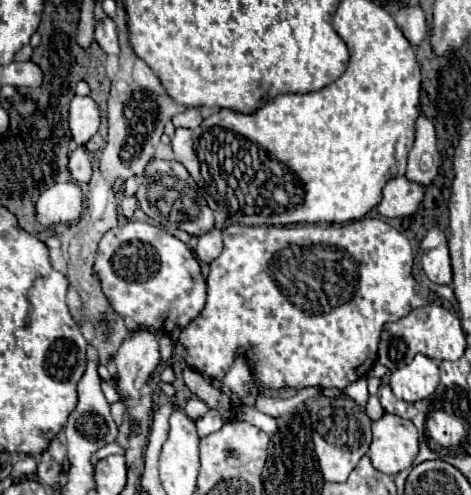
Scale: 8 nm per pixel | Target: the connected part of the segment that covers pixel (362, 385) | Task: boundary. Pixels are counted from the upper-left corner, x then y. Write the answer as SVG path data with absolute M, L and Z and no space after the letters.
M361 379L361 381L355 381L353 385L349 385L343 393L345 395L349 395L351 399L355 399L355 403L357 405L361 405L363 409L365 409L365 405L367 405L367 401L365 401L365 391L367 391L368 385L365 379Z

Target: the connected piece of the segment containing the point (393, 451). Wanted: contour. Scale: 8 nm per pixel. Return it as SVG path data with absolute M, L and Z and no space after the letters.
M383 413L381 419L371 423L373 441L369 447L369 459L377 471L397 475L413 465L417 457L417 429L409 419Z

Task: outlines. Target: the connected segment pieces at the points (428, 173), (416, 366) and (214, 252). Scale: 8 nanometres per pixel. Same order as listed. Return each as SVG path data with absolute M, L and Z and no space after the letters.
M419 115L419 119L415 121L415 145L409 151L409 163L405 175L411 181L417 181L427 187L437 175L437 167L439 167L439 151L437 151L435 127L429 117Z
M419 353L409 365L391 375L389 385L397 399L407 403L421 401L435 393L439 385L439 367L433 359Z
M211 229L205 235L199 235L197 247L195 247L195 255L199 261L213 261L223 249L223 241L221 241L221 229Z

